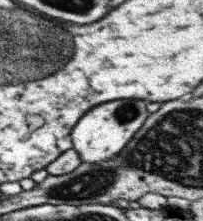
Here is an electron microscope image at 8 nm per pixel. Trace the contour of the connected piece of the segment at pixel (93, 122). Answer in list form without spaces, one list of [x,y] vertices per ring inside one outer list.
[[[122,99],[122,101],[107,101],[87,109],[71,129],[71,148],[78,153],[84,163],[95,164],[109,160],[119,154],[148,117],[146,104],[147,101],[142,99]]]

